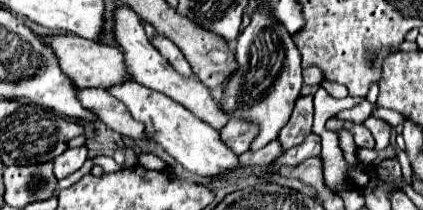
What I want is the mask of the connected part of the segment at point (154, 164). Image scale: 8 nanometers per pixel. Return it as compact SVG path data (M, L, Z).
M141 153L139 155L139 165L145 167L145 169L151 169L151 171L163 171L167 167L167 163L153 153Z

